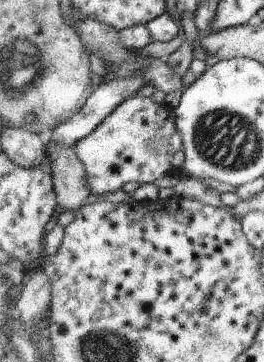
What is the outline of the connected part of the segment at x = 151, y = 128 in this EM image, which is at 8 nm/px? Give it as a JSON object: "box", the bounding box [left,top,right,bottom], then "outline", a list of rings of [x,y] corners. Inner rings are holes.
{"box":[77,95,182,194],"outline":[[[138,95],[125,101],[99,128],[83,139],[77,146],[78,155],[85,163],[89,182],[94,194],[113,193],[127,183],[154,184],[167,175],[179,174],[182,170],[182,143],[176,123],[176,113],[172,104],[157,103],[153,97]]]}

